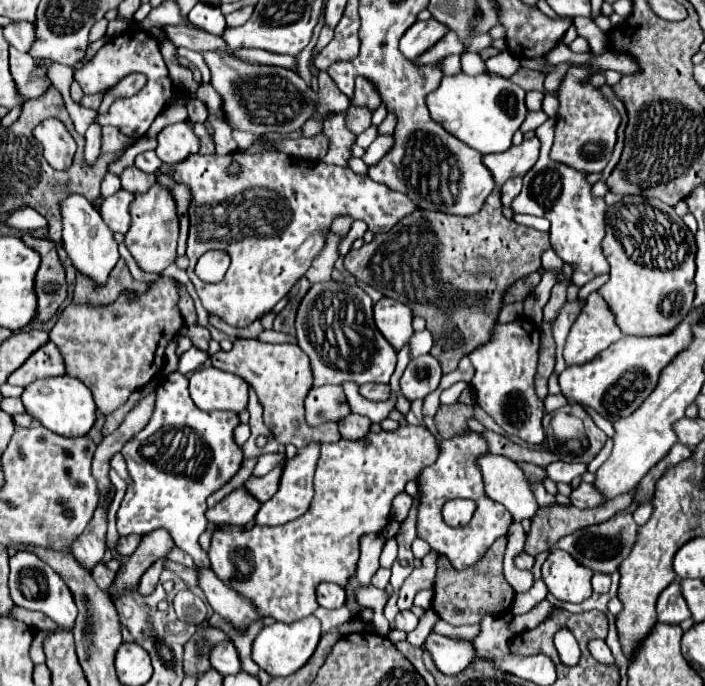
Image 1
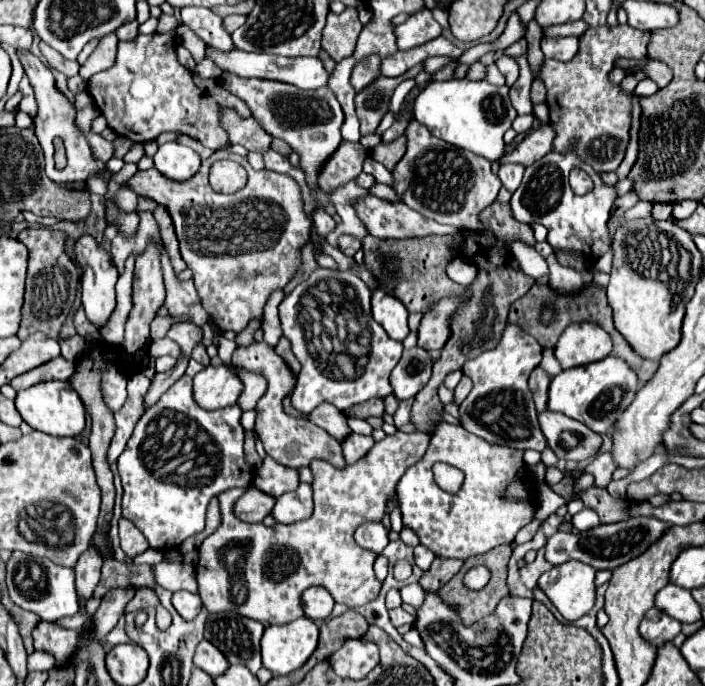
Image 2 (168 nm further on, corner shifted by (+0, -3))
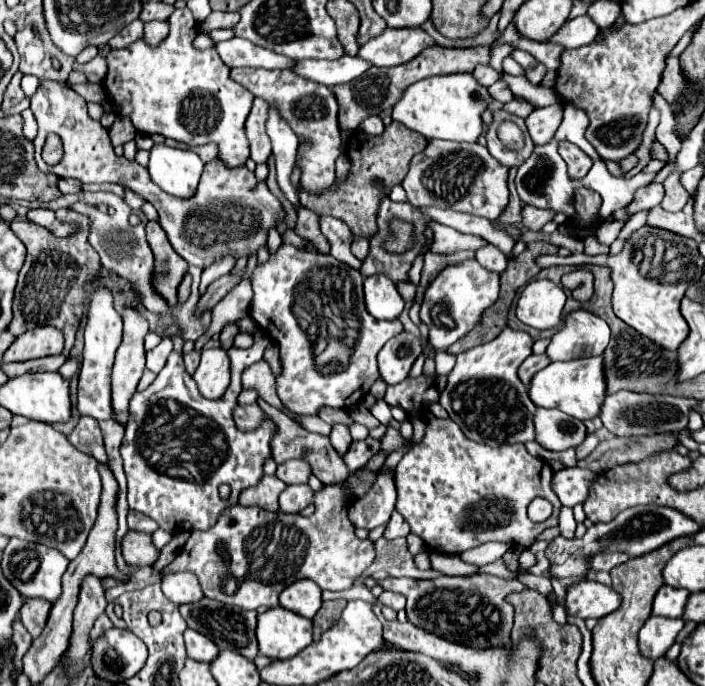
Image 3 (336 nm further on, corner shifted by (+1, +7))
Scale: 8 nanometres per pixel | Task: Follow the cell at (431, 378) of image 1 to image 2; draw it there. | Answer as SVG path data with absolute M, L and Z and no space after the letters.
M422 348L404 350L402 358L394 366L390 374L390 386L398 400L414 398L430 380L432 374L432 360L430 354Z

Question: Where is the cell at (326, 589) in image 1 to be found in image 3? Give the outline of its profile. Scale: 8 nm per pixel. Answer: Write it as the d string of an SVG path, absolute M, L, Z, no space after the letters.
M297 580L289 588L285 588L279 596L283 608L297 612L305 618L313 618L321 608L321 588L311 580Z

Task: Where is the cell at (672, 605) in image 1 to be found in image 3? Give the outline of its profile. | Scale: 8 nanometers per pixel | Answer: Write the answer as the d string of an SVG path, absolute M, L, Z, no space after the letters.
M651 614L639 630L639 650L641 650L641 654L651 658L651 660L657 660L659 656L665 656L665 652L675 642L675 636L679 634L681 628L683 628L683 620Z

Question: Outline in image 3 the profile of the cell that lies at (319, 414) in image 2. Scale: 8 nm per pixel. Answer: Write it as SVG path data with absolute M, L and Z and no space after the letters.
M333 424L333 430L329 434L333 448L343 456L351 444L351 434L349 434L349 426L345 424Z

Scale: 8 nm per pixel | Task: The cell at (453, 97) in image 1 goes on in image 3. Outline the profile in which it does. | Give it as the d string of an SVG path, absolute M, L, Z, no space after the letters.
M471 72L455 76L431 76L411 84L401 100L393 106L393 120L403 122L407 128L423 134L427 140L443 138L455 142L477 142L485 134L481 114L489 110L493 96L489 88L479 84Z

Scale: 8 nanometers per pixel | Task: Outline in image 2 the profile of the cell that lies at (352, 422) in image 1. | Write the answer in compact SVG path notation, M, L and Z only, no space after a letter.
M350 434L350 438L342 444L346 464L356 464L360 458L364 458L364 456L368 454L368 450L370 450L372 446L374 446L374 440L372 440L370 436Z

